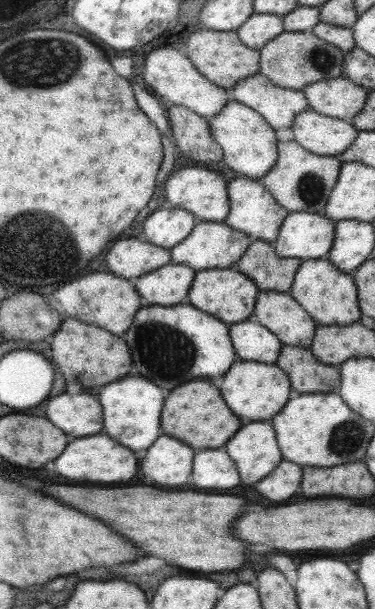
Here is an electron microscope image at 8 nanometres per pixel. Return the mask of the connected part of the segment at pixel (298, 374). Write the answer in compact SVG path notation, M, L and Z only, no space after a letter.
M282 344L275 364L287 373L290 389L297 393L327 393L340 386L338 366L317 361L309 348Z

